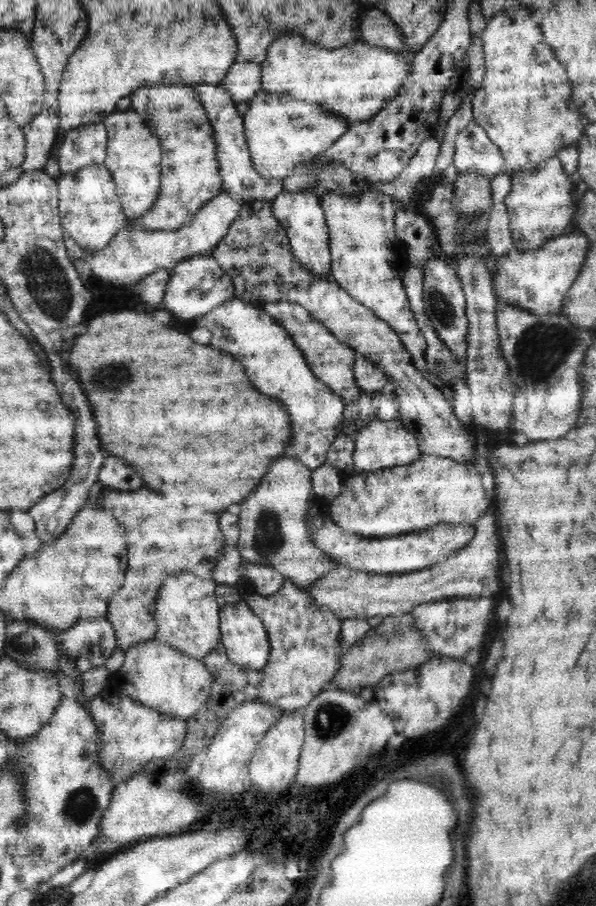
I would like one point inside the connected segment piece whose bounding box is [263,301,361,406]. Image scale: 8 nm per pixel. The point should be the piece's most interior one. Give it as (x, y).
(332, 361)

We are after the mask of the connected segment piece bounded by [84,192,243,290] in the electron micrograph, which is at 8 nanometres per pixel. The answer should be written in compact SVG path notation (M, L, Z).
M223 192L201 206L190 222L176 230L150 230L128 220L104 250L84 254L84 266L96 276L98 282L114 284L118 290L124 290L160 268L173 270L190 257L210 254L220 244L220 239L228 234L228 227L239 215L242 205Z

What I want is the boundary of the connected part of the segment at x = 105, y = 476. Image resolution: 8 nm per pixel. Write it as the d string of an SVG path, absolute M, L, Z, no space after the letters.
M106 458L100 468L98 482L116 491L140 490L144 486L140 474L130 468L122 458Z

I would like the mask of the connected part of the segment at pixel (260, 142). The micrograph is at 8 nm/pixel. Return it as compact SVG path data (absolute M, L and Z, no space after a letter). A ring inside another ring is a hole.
M260 90L249 101L248 110L243 116L243 125L245 139L247 140L255 169L262 178L279 182L292 174L296 174L302 167L309 167L317 154L332 146L350 127L346 119L332 111L328 111L328 109L324 109L320 105L311 105L298 101L288 93L274 94L267 93L264 90Z

